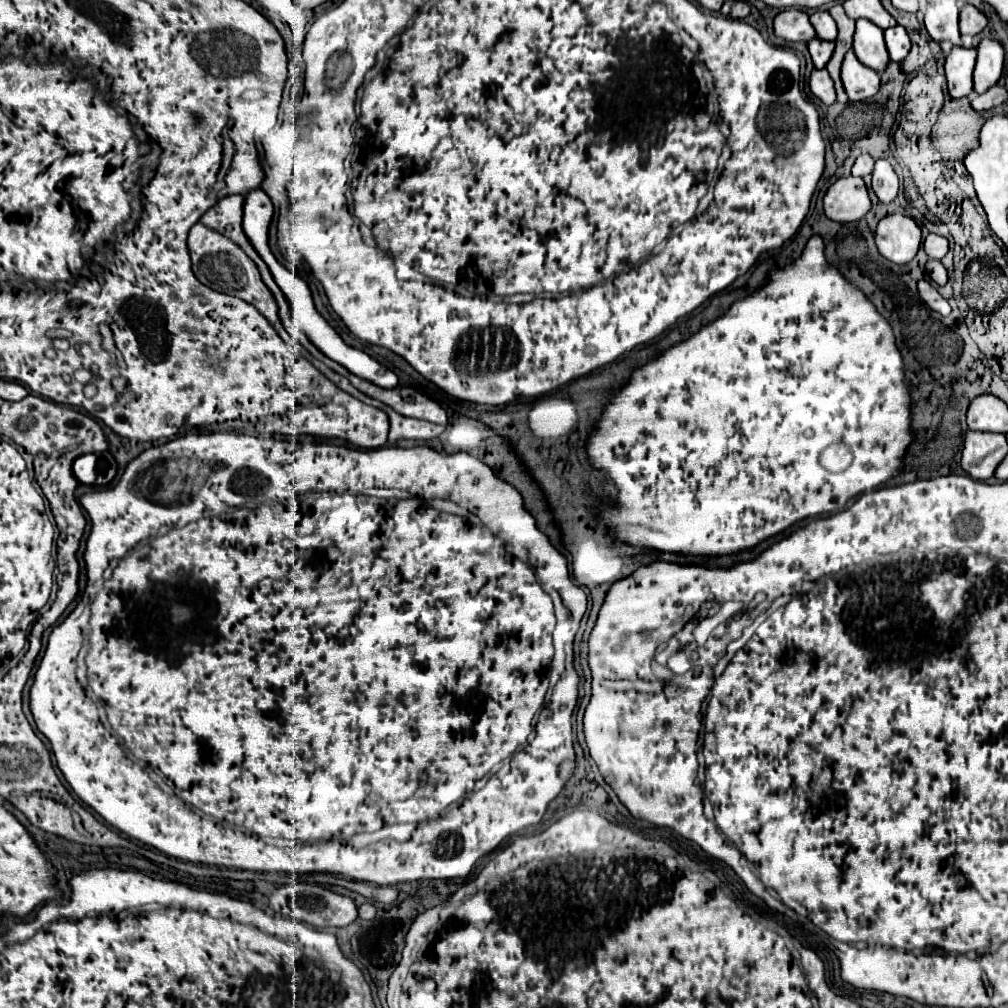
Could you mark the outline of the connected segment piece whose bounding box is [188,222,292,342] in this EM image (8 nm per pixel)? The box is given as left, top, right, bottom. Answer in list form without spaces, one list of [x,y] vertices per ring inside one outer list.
[[[198,222],[198,224],[192,226],[192,230],[188,234],[188,250],[190,250],[190,258],[192,258],[192,272],[202,284],[206,284],[208,288],[212,288],[216,292],[224,292],[224,294],[230,294],[230,296],[236,296],[236,298],[250,302],[252,306],[256,306],[260,310],[260,314],[264,318],[268,318],[268,322],[272,326],[276,326],[276,332],[284,338],[284,342],[292,340],[290,334],[284,330],[280,318],[278,318],[278,308],[276,308],[274,296],[264,286],[256,264],[232,240],[228,240],[220,232],[206,228],[204,224]]]

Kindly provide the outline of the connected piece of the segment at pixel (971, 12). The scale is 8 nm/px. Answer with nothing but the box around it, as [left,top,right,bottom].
[960,4,988,36]

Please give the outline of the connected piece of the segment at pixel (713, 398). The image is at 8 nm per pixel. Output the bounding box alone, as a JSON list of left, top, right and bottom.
[588,234,912,556]

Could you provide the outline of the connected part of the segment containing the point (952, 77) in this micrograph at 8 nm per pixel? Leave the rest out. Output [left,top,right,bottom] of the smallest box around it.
[946,48,976,98]

